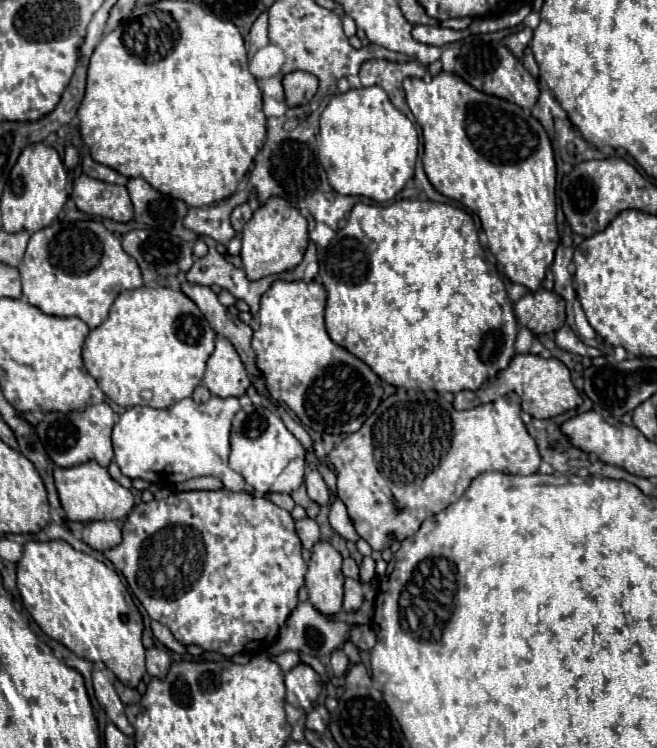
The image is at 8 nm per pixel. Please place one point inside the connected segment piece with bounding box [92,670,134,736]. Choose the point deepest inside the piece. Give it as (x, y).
(103, 681)

